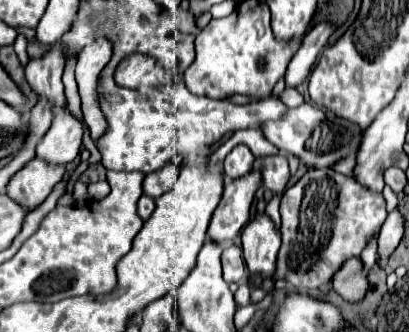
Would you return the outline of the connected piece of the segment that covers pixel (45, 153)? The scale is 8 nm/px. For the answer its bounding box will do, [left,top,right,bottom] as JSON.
[37,110,81,166]

